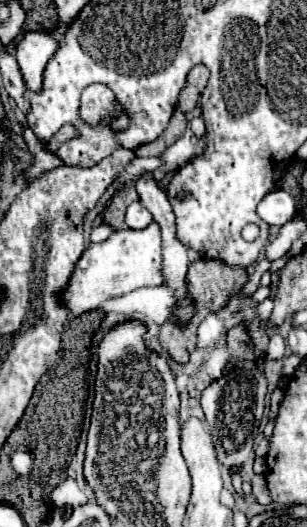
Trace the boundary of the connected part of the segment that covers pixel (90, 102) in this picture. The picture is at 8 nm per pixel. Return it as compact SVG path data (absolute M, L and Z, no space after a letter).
M92 84L82 92L80 116L88 124L96 124L100 118L112 116L112 128L126 128L128 126L128 118L116 104L114 94L102 84Z

